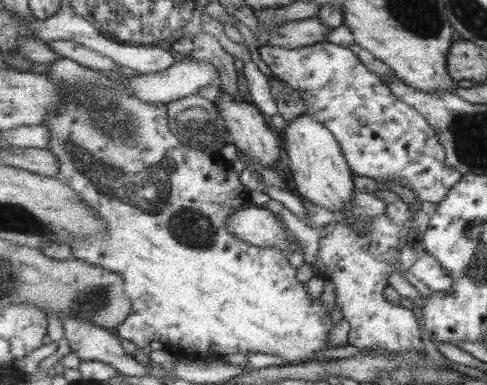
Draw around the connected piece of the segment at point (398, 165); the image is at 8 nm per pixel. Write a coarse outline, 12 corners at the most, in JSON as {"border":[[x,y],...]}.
{"border":[[266,43],[356,175],[436,204],[462,180],[418,109],[348,47]]}

